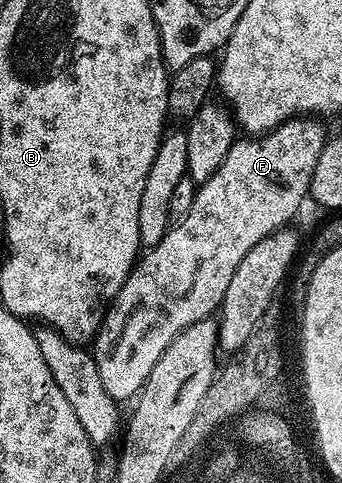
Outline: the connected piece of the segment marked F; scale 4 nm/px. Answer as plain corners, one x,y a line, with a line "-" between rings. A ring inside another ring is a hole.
297,117
288,119
267,135
237,138
230,153
226,153
226,161
218,165
218,173
197,186
190,213
186,213
184,219
173,222
156,247
143,252
122,289
109,303
108,312
104,314
100,330
90,347
98,373
102,376
102,385
112,399
131,400
139,395
150,377
150,369
154,369
158,357
166,353
183,327
209,318
219,308
230,286
230,277
234,277
234,269
238,269
242,257
246,257
246,253
250,253
262,237
293,222
291,219
303,205
304,199
306,203
308,186
314,173
318,154
316,123
317,120
312,117

